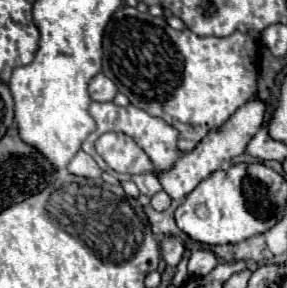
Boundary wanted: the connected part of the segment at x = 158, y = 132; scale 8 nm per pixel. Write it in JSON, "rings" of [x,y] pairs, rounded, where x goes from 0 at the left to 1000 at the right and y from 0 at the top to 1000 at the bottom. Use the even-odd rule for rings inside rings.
{"rings":[[[321,354],[321,361],[314,361],[314,403],[334,417],[334,451],[293,486],[286,521],[307,528],[307,535],[341,563],[341,576],[348,576],[355,590],[383,597],[383,604],[404,611],[411,625],[460,625],[495,674],[537,681],[544,667],[557,667],[557,660],[564,660],[564,639],[557,639],[551,611],[557,611],[564,597],[585,597],[585,590],[606,576],[613,549],[620,549],[620,472],[627,472],[620,451],[599,444],[592,431],[578,431],[564,410],[523,403],[516,389],[495,389],[488,375],[467,375],[460,361],[446,361],[446,368],[404,368],[397,354]],[[369,458],[425,458],[425,465],[453,472],[453,479],[509,528],[509,542],[523,549],[523,563],[530,563],[530,576],[537,576],[537,597],[509,597],[509,604],[474,604],[474,611],[460,611],[460,604],[411,604],[411,597],[397,597],[383,576],[362,576],[362,556],[355,556],[355,549],[341,542],[341,528],[328,521],[328,493],[334,493],[355,465],[369,465]]]}

